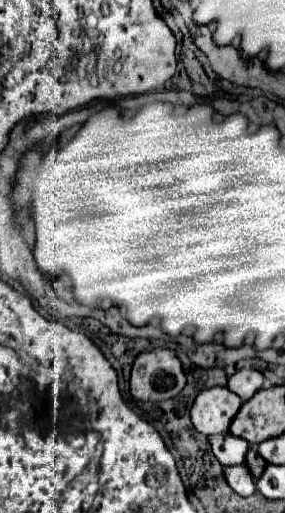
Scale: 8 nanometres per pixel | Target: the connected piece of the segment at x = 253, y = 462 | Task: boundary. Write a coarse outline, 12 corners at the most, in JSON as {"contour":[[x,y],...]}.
{"contour":[[255,447],[249,449],[245,465],[253,477],[261,477],[267,463],[259,457]]}

